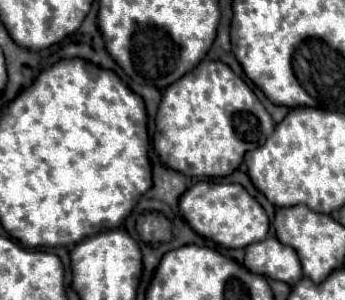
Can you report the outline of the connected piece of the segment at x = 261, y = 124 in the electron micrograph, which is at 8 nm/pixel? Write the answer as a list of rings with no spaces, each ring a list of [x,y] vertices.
[[[204,59],[194,71],[164,91],[156,115],[158,133],[154,133],[154,151],[164,167],[188,177],[226,177],[240,167],[246,151],[254,151],[262,145],[262,141],[266,141],[266,137],[274,131],[274,125],[276,123],[258,101],[254,91],[228,65],[222,61]]]

